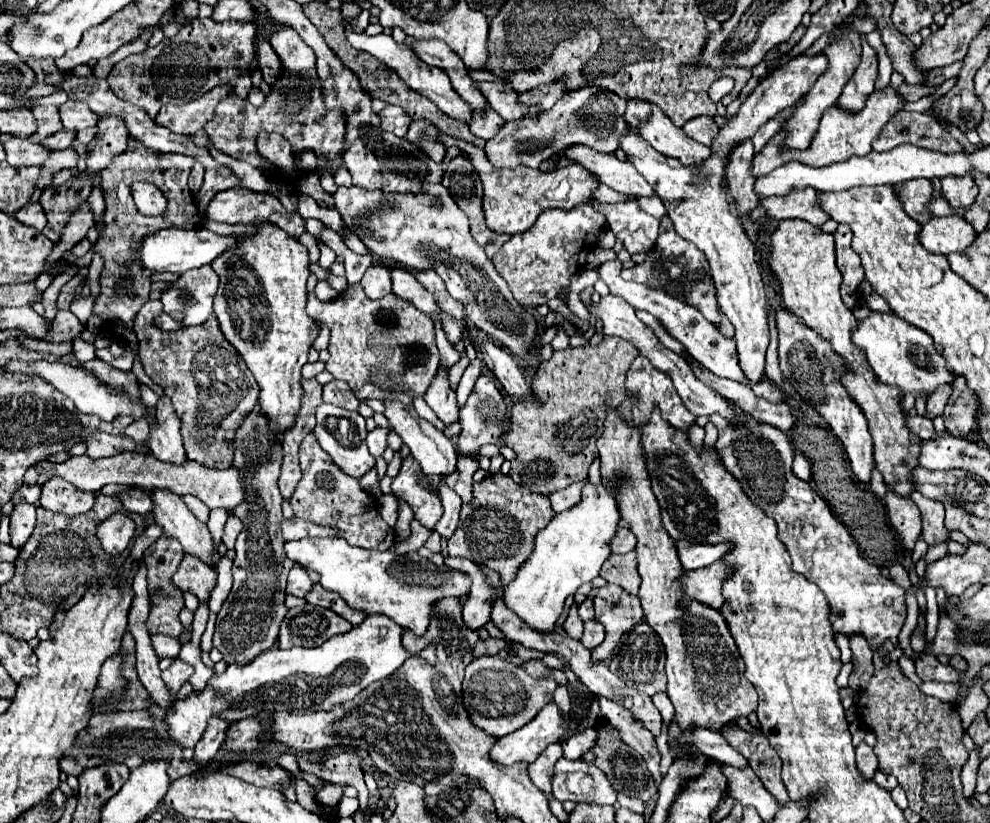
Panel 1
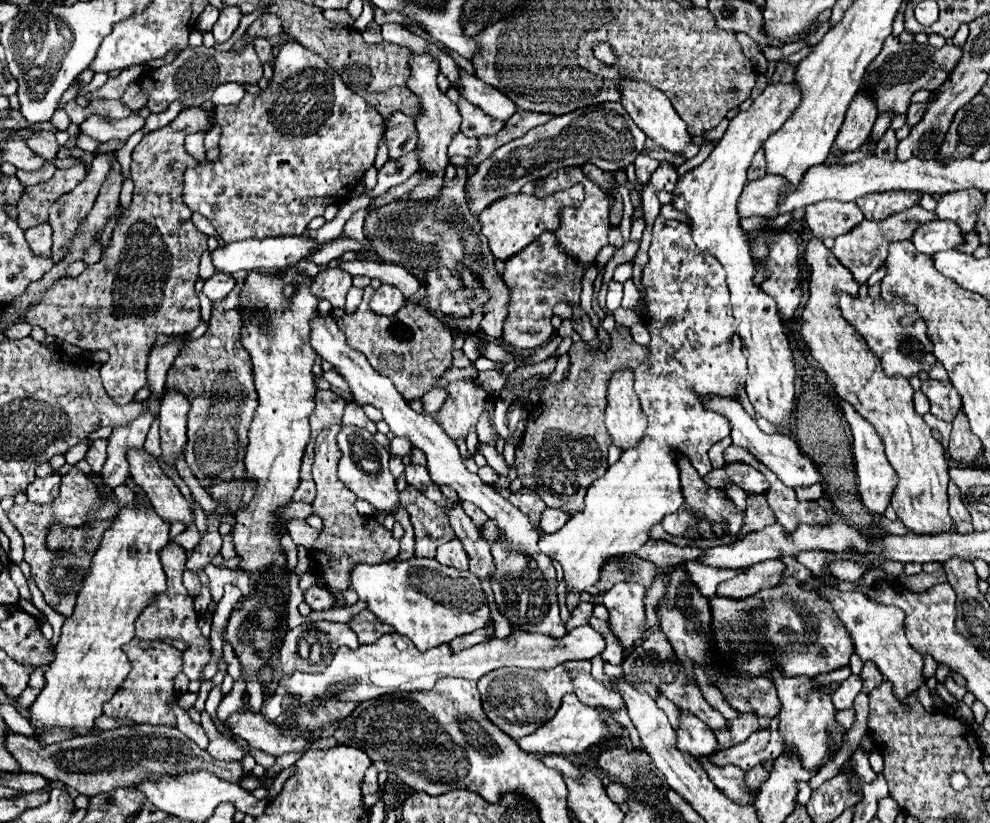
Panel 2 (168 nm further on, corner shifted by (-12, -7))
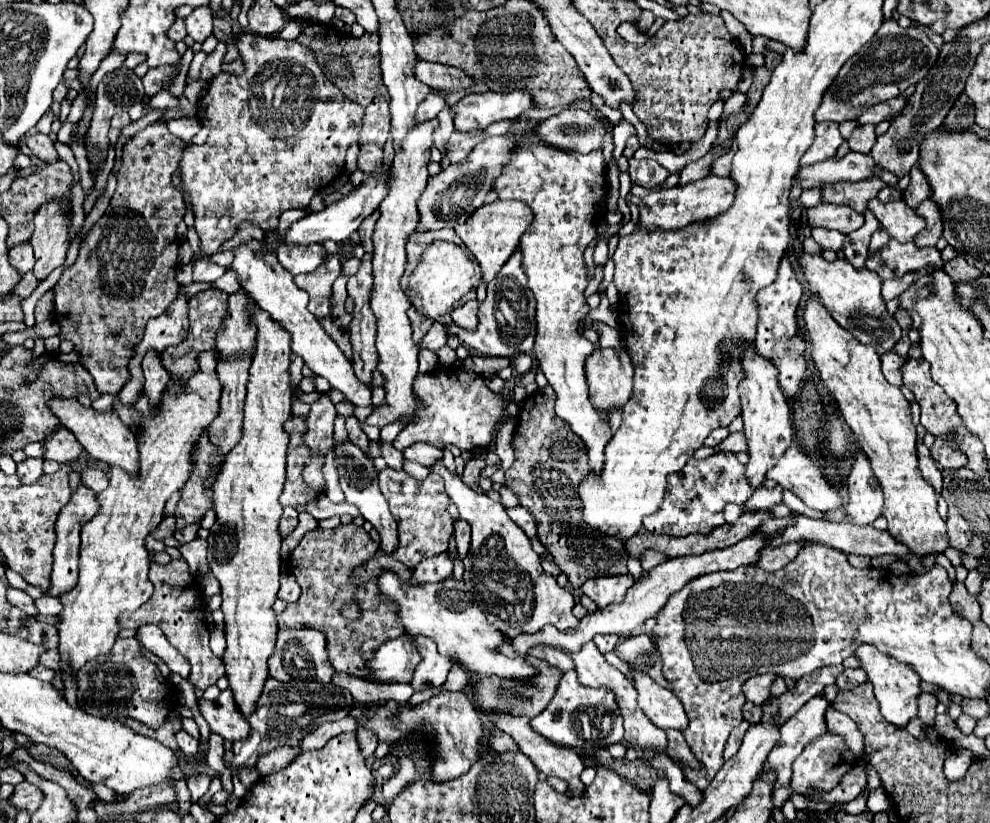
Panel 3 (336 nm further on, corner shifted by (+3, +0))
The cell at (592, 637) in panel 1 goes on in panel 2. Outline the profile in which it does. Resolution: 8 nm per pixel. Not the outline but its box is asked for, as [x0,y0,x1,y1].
[601,629,623,665]

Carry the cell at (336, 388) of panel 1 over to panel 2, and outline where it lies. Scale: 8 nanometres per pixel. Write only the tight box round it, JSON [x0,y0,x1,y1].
[343,401,377,435]

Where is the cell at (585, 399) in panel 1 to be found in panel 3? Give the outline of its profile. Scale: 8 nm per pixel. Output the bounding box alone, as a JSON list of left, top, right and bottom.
[506,392,626,588]

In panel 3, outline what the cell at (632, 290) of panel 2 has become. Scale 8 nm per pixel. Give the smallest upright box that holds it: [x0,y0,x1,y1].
[593,322,622,348]

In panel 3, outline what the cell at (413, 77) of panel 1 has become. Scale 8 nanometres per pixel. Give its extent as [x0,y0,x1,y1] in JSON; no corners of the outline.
[452,90,534,132]

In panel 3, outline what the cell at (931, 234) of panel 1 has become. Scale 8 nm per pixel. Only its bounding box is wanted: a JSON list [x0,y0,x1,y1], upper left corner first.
[866,198,924,242]

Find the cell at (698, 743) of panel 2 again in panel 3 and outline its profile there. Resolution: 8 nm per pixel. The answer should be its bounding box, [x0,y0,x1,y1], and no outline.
[630,666,688,730]

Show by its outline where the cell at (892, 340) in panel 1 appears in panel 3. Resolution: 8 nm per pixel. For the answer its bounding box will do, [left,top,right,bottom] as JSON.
[798,252,902,352]

